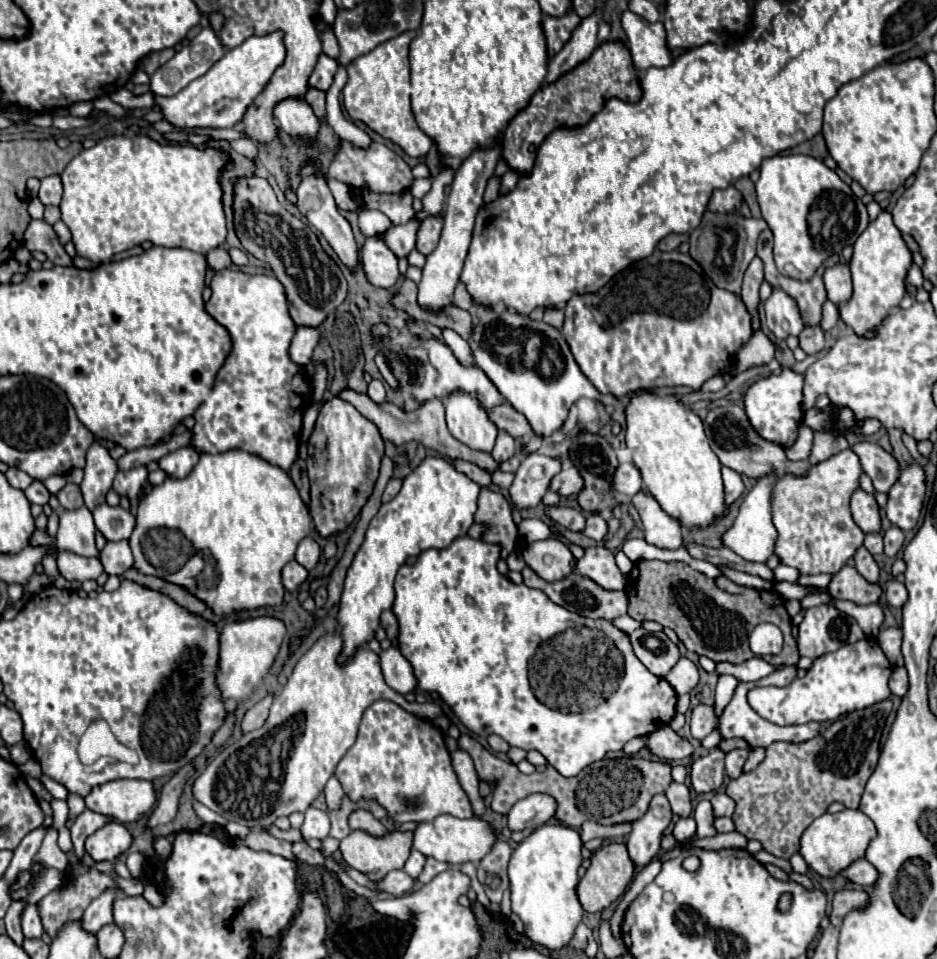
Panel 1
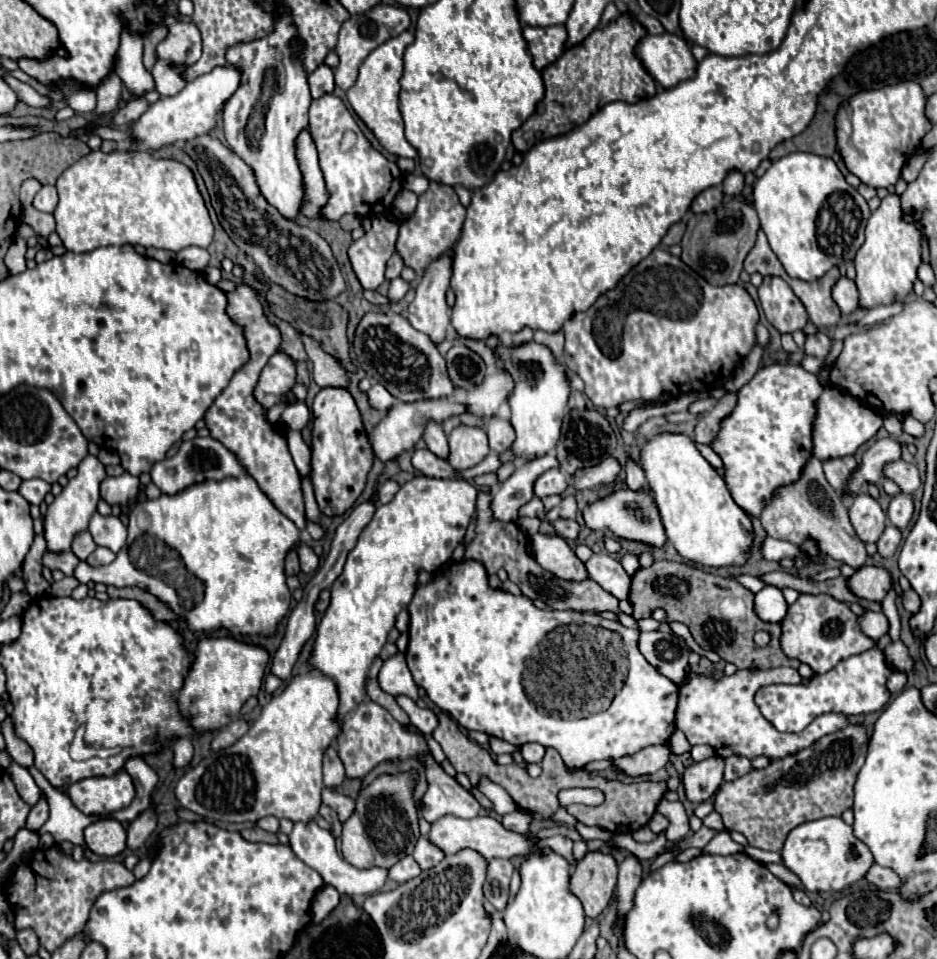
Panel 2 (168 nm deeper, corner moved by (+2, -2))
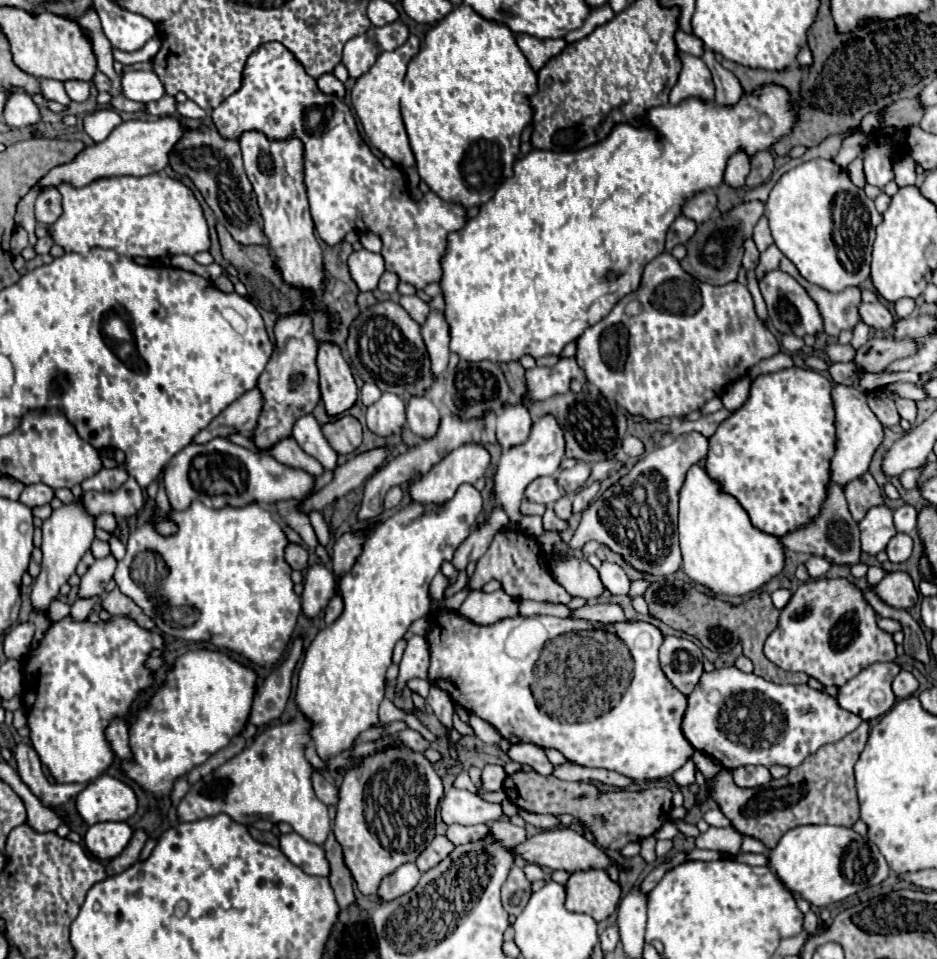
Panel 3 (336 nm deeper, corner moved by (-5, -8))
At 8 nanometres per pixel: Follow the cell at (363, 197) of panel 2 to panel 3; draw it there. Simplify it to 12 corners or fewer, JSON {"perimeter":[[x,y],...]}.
{"perimeter":[[280,42],[248,56],[212,110],[220,136],[304,144],[316,232],[382,240],[386,270],[440,280],[464,206],[426,192],[364,144]]}

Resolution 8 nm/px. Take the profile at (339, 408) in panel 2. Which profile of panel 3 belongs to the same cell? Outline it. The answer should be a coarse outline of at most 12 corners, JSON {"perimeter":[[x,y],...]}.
{"perimeter":[[338,344],[318,346],[328,414],[352,408],[358,388]]}

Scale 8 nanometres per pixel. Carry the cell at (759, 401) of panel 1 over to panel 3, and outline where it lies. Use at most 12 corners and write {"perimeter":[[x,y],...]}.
{"perimeter":[[758,376],[706,472],[760,532],[822,510],[832,380]]}

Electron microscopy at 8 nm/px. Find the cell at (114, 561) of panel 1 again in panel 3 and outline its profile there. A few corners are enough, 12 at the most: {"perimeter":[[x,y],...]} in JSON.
{"perimeter":[[114,556],[96,560],[82,576],[78,598],[102,596],[116,570]]}

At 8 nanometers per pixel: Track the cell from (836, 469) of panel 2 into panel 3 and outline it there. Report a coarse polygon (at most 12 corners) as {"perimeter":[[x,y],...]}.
{"perimeter":[[870,472],[846,484],[850,514],[860,522],[884,504]]}

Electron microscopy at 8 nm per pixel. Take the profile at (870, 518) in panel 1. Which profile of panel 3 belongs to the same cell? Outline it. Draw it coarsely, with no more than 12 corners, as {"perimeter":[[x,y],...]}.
{"perimeter":[[888,506],[860,522],[862,552],[882,552],[896,528]]}

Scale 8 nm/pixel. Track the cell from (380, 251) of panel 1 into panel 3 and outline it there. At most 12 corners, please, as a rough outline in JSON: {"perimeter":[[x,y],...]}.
{"perimeter":[[350,254],[348,270],[360,292],[378,286],[384,274],[380,254]]}

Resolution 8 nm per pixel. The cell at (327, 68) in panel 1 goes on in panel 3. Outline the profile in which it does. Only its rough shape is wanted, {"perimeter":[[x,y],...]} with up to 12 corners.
{"perimeter":[[334,74],[318,78],[324,94],[344,98],[344,84]]}

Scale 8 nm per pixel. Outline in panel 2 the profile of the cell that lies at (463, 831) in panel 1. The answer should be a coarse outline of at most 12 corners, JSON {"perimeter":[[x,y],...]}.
{"perimeter":[[443,816],[429,842],[445,854],[477,850],[485,860],[533,852],[523,834],[491,816]]}

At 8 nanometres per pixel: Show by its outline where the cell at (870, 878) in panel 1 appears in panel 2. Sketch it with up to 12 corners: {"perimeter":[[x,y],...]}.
{"perimeter":[[877,866],[867,870],[865,880],[881,890],[897,890],[893,870]]}

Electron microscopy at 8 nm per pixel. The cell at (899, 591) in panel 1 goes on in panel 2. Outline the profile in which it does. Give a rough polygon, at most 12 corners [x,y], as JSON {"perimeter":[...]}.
{"perimeter":[[913,590],[903,592],[903,608],[911,614],[919,610],[919,596]]}

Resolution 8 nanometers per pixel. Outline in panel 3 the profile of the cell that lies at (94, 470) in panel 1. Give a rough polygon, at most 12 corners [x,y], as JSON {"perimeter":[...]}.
{"perimeter":[[78,500],[42,524],[32,612],[46,612],[94,540]]}

